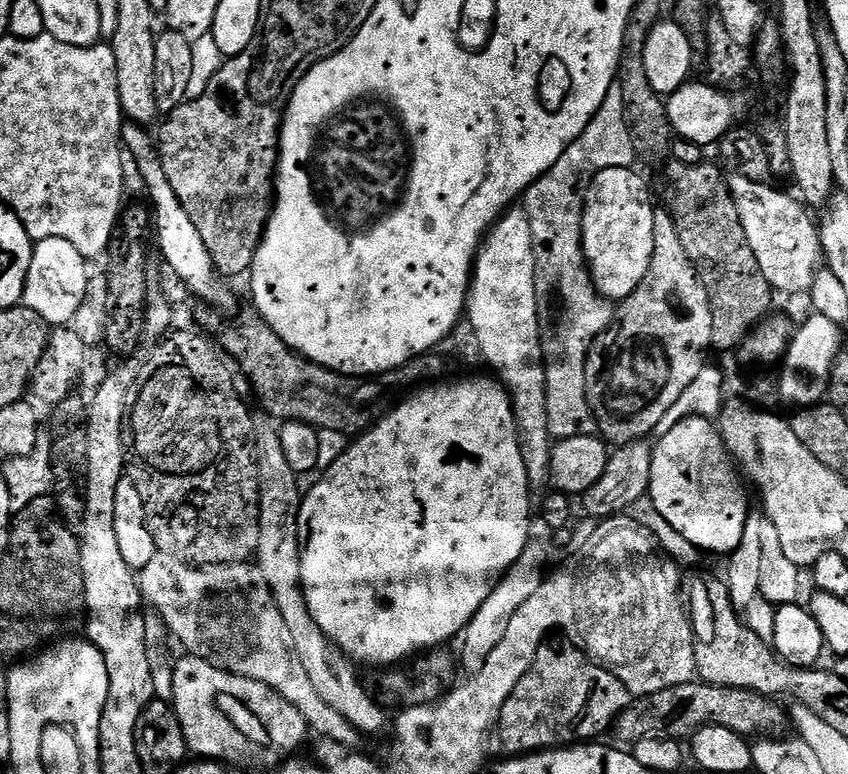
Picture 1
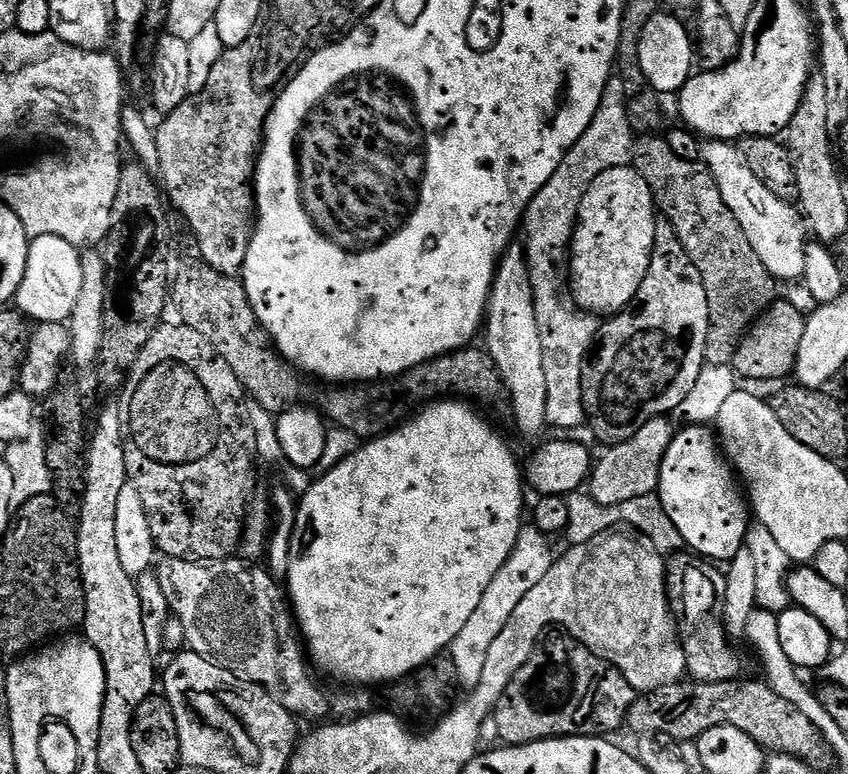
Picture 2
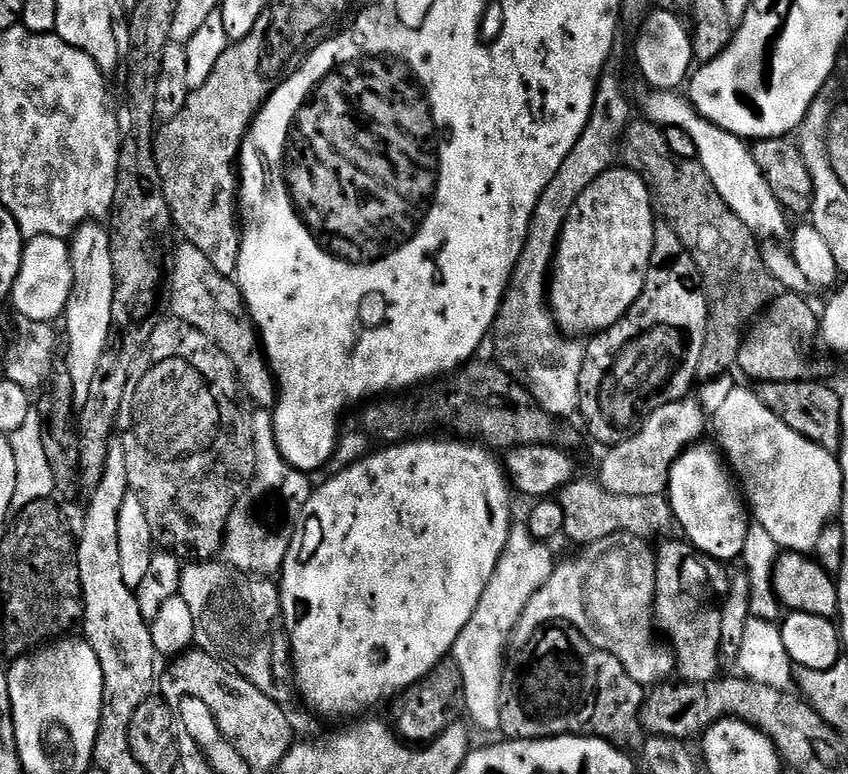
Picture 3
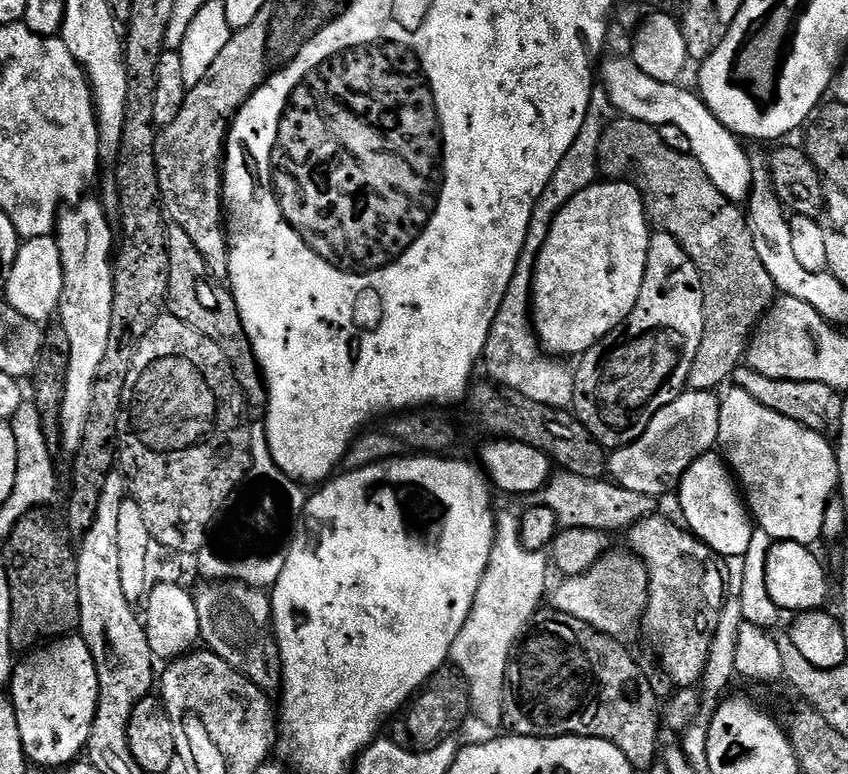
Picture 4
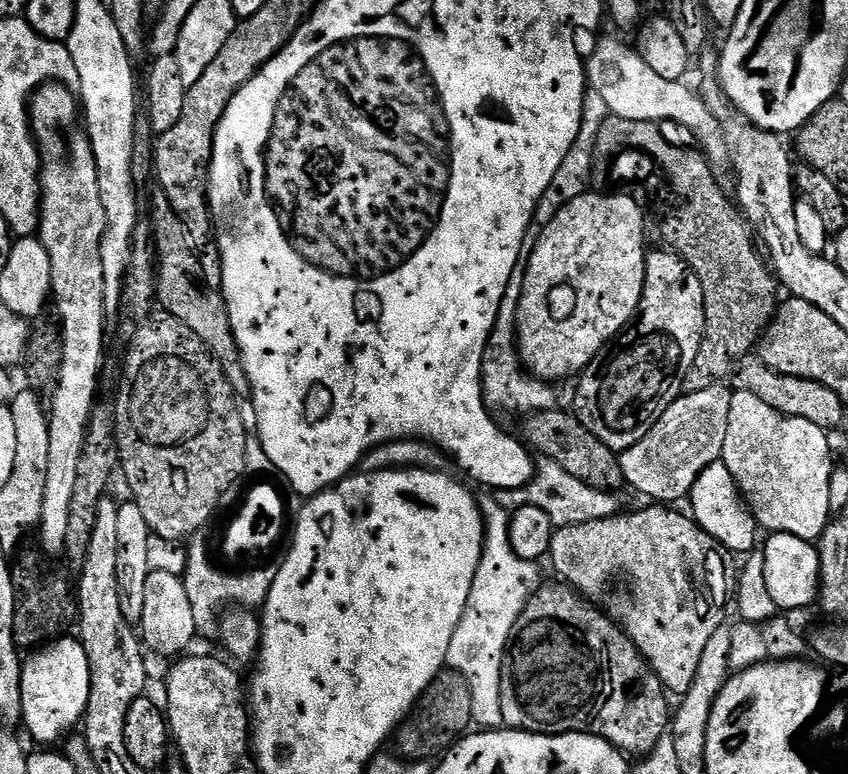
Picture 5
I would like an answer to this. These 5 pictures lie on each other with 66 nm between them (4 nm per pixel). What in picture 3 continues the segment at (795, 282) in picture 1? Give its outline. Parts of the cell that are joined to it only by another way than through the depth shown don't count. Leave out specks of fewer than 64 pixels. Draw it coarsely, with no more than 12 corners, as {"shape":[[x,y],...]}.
{"shape":[[652,90],[643,115],[681,127],[722,202],[757,237],[783,241],[789,217],[753,149]]}

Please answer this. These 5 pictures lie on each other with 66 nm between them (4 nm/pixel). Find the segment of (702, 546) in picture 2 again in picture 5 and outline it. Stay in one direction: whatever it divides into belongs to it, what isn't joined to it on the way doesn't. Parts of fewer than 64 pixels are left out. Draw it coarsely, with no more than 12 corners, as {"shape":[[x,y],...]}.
{"shape":[[730,470],[692,481],[692,519],[721,549],[751,553],[756,518]]}

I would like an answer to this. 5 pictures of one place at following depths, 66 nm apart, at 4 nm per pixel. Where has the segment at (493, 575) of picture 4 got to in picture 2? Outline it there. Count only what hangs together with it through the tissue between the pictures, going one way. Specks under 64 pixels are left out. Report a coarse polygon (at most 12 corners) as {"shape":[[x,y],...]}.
{"shape":[[525,523],[510,558],[450,646],[465,689],[478,686],[494,638],[554,561]]}

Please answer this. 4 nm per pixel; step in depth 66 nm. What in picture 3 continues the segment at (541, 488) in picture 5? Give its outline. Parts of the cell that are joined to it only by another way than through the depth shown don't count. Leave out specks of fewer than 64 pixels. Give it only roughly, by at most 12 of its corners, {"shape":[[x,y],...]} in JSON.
{"shape":[[595,479],[558,493],[576,546],[663,537],[667,495],[614,494]]}

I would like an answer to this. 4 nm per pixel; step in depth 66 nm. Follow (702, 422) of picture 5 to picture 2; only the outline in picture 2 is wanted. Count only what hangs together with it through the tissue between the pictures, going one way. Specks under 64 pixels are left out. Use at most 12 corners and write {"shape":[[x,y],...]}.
{"shape":[[646,422],[595,461],[590,495],[618,506],[651,496],[674,435]]}

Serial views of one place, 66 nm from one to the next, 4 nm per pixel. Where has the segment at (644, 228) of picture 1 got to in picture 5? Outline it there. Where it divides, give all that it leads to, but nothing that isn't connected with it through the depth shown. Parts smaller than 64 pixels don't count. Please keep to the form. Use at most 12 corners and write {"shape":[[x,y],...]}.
{"shape":[[589,190],[526,256],[521,365],[575,377],[632,323],[645,209]]}

